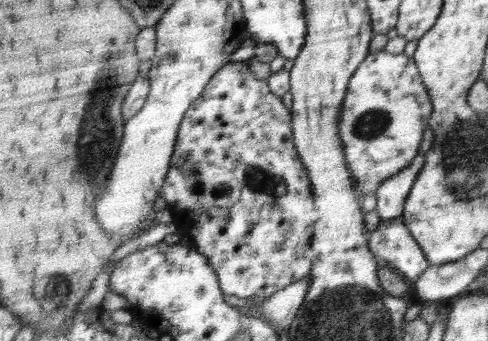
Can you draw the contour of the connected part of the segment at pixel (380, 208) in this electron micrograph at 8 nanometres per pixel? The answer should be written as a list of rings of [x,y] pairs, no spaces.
[[[416,155],[416,158],[406,168],[384,180],[378,187],[375,192],[377,195],[375,209],[381,220],[392,220],[401,216],[407,196],[424,166],[424,161],[425,155]]]

